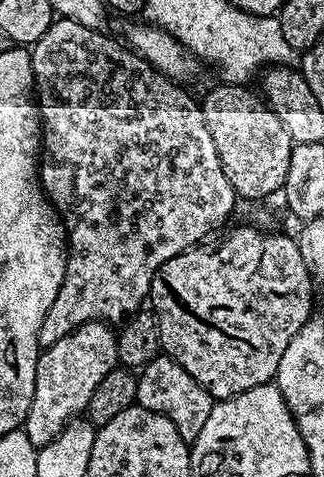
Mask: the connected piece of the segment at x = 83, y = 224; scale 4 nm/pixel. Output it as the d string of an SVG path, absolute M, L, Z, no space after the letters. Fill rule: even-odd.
M59 17L59 18L58 18L58 19L57 19L57 20L55 20L55 22L53 22L53 24L51 24L51 25L50 25L50 30L49 30L49 31L48 31L48 33L47 33L47 34L45 34L45 36L43 36L43 37L42 37L42 38L41 38L41 40L39 40L39 41L38 41L38 42L35 42L35 43L33 43L33 46L32 46L32 49L31 49L31 50L30 50L30 63L31 63L31 64L32 64L32 68L33 68L33 69L34 69L34 89L35 89L35 91L36 91L36 101L37 101L37 103L38 103L38 112L39 112L39 115L40 115L40 121L41 121L41 123L42 123L42 148L41 148L41 151L40 151L40 181L41 181L41 184L42 184L42 188L43 188L43 190L45 190L45 191L46 191L46 197L47 197L47 198L49 198L49 199L50 199L50 203L52 203L52 205L54 205L54 209L55 209L55 210L57 210L57 211L58 211L58 217L59 217L59 218L61 218L61 220L62 220L62 225L63 225L63 226L65 226L65 228L66 228L66 241L67 241L67 243L68 243L68 253L67 253L67 255L66 255L66 271L65 271L65 272L64 272L64 280L63 280L63 281L62 281L62 283L61 283L61 284L60 284L60 292L56 292L56 300L52 300L52 308L48 308L48 312L47 312L47 313L46 313L46 315L45 315L45 316L44 316L44 324L40 324L40 336L39 336L39 337L38 337L38 344L39 344L39 347L42 347L42 348L45 348L45 347L47 347L47 346L51 346L51 345L52 345L52 344L56 344L56 340L64 340L64 336L68 336L68 332L72 332L72 331L73 331L73 330L75 330L75 329L76 329L76 328L80 328L80 327L81 327L81 326L83 326L83 325L84 325L84 324L88 324L88 323L89 323L89 322L105 322L105 323L107 323L107 324L121 324L121 323L123 323L123 322L125 322L125 321L126 321L126 319L127 319L127 318L129 318L129 317L130 317L130 315L132 315L132 314L137 314L137 313L138 313L138 311L139 311L139 310L141 310L141 309L143 309L143 307L145 307L145 306L146 306L146 305L147 305L147 302L148 302L148 299L149 299L149 296L150 296L150 285L151 285L151 284L152 284L152 280L153 280L153 279L154 279L154 274L155 274L155 272L156 272L156 271L158 271L158 269L159 269L159 268L160 268L160 264L164 264L164 263L165 263L165 262L167 262L167 261L168 261L168 260L172 260L172 256L176 256L176 255L177 255L177 254L183 254L183 252L185 252L185 250L189 250L189 249L190 249L190 247L192 247L192 246L197 246L197 245L199 245L199 243L201 243L201 242L202 242L202 241L203 241L203 240L206 240L206 239L209 239L209 238L206 238L206 237L208 237L208 236L209 236L209 234L210 234L210 233L212 233L212 232L213 232L213 230L214 230L214 229L216 229L216 228L217 228L217 226L222 226L222 225L224 225L224 224L225 224L225 222L226 222L226 217L228 217L228 216L229 216L229 214L230 214L230 213L232 213L232 212L233 212L233 210L234 210L234 202L235 202L235 203L236 203L236 195L235 195L235 193L234 193L234 189L233 189L233 188L232 188L232 184L228 184L228 176L224 176L224 168L223 168L223 167L222 167L222 165L221 165L221 164L220 164L220 156L216 156L216 144L212 144L212 132L208 132L208 124L204 124L204 112L203 112L203 111L202 111L202 107L201 107L201 105L200 105L200 102L199 102L199 99L198 99L198 98L197 98L197 97L195 97L195 98L193 98L193 96L192 96L192 95L190 95L190 94L189 94L189 92L188 92L188 91L186 91L186 90L185 90L185 88L184 88L184 87L182 87L182 86L185 86L185 85L182 85L182 84L179 84L179 83L178 83L178 82L177 82L177 81L175 81L175 79L173 79L173 78L167 78L167 77L166 77L166 75L164 75L164 74L161 74L161 72L160 72L160 71L159 71L159 70L155 70L155 69L154 69L154 67L153 67L153 66L151 66L151 65L150 65L150 63L148 63L148 62L145 62L145 60L144 60L144 59L142 59L142 58L141 58L141 57L140 57L140 56L139 56L139 55L138 55L138 54L135 54L135 53L134 53L134 51L133 51L133 50L131 50L131 49L130 49L130 47L129 47L129 45L126 45L126 44L123 44L123 43L122 43L122 42L121 42L121 41L119 41L119 42L120 42L120 43L118 43L118 42L117 42L117 40L116 40L116 39L114 39L114 38L109 38L109 36L108 36L108 35L106 35L106 32L103 32L103 31L102 31L102 30L93 30L93 29L92 29L92 28L86 28L86 27L84 27L84 26L83 26L83 24L78 24L78 23L74 23L74 22L73 22L73 21L72 21L72 20L70 20L70 19L66 19L66 18L61 18L61 17Z

